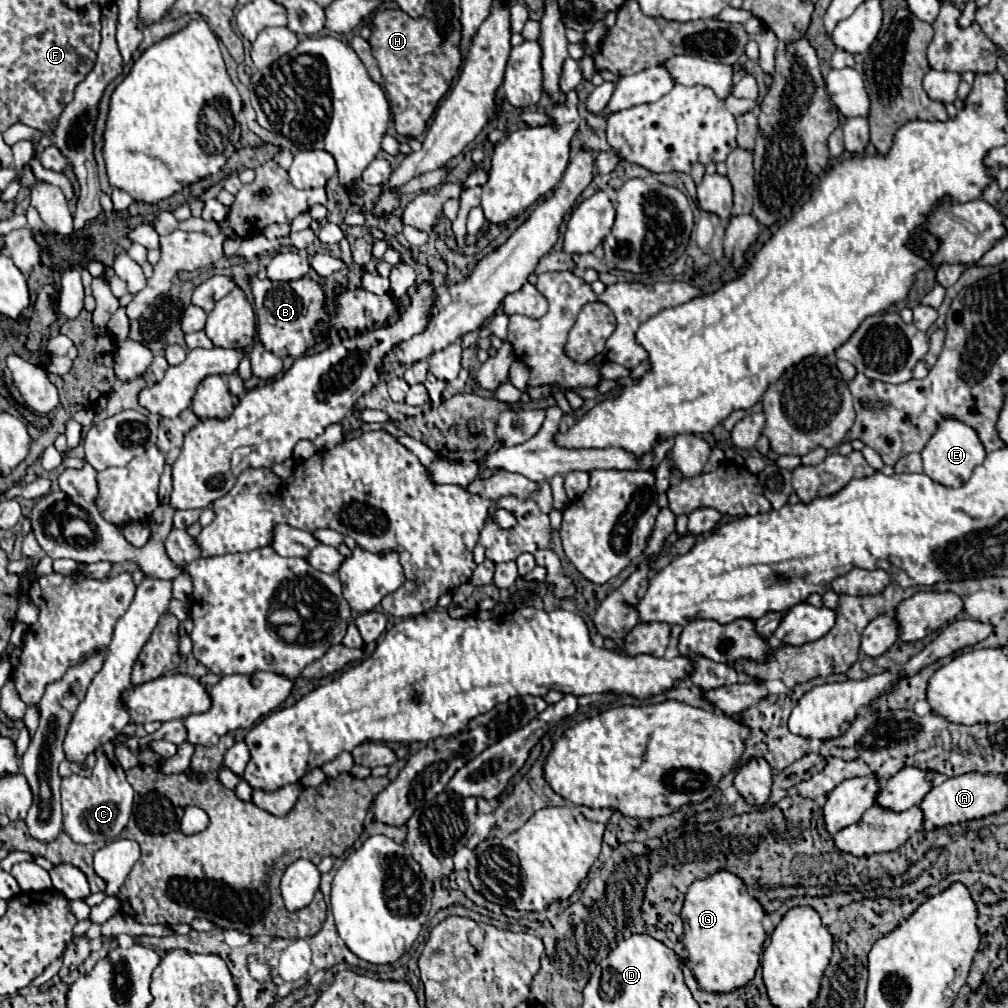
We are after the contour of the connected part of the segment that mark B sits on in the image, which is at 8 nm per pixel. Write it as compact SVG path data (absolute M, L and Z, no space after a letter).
M309 277L297 281L271 281L271 279L249 279L253 299L255 299L255 315L257 315L257 331L261 343L267 351L275 353L277 357L301 357L309 347L313 347L319 337L315 335L313 327L319 319L327 319L325 313L325 291L319 283Z

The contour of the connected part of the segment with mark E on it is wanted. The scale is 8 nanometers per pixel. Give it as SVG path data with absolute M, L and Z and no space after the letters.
M947 417L939 423L937 433L925 445L921 459L923 459L923 471L925 471L927 477L931 477L931 481L947 485L947 487L961 487L971 477L973 469L979 463L983 463L985 449L979 441L977 433L969 425Z

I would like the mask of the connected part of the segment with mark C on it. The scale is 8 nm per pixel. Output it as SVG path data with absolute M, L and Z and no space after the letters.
M165 721L155 733L145 735L125 735L119 733L113 739L109 739L103 747L95 749L97 763L89 777L83 775L69 775L63 777L61 783L61 803L63 803L63 831L75 841L75 843L105 843L115 839L127 825L131 811L133 811L133 787L125 779L125 771L119 765L115 757L115 745L123 743L123 747L131 749L135 755L139 755L143 749L149 749L153 741L165 739L175 745L181 745L185 741L187 733L181 721Z

